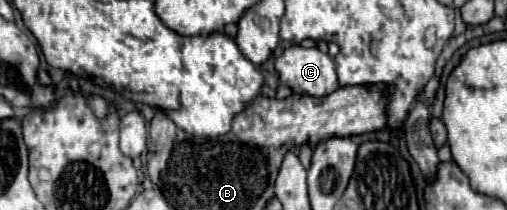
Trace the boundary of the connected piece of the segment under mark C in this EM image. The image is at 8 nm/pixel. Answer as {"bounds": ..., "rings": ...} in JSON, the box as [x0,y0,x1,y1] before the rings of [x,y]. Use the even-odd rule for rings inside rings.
{"bounds":[275,45,339,97],"rings":[[[291,45],[275,59],[275,69],[281,83],[291,87],[293,93],[325,97],[339,89],[335,63],[319,49]]]}

